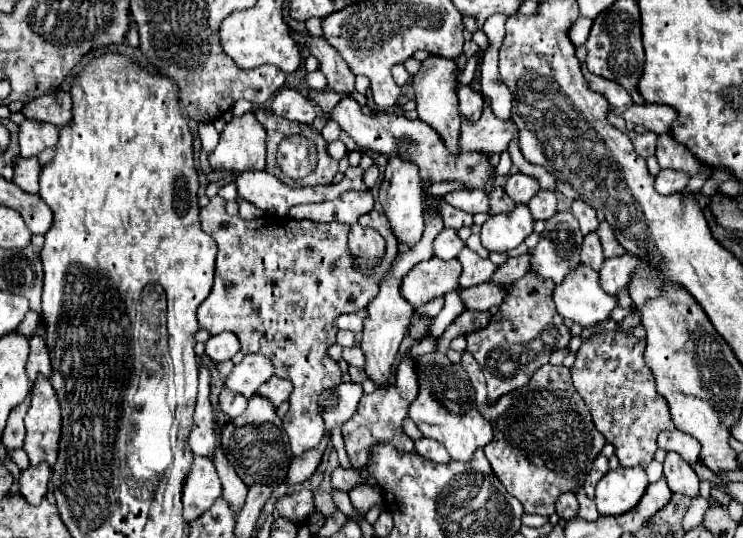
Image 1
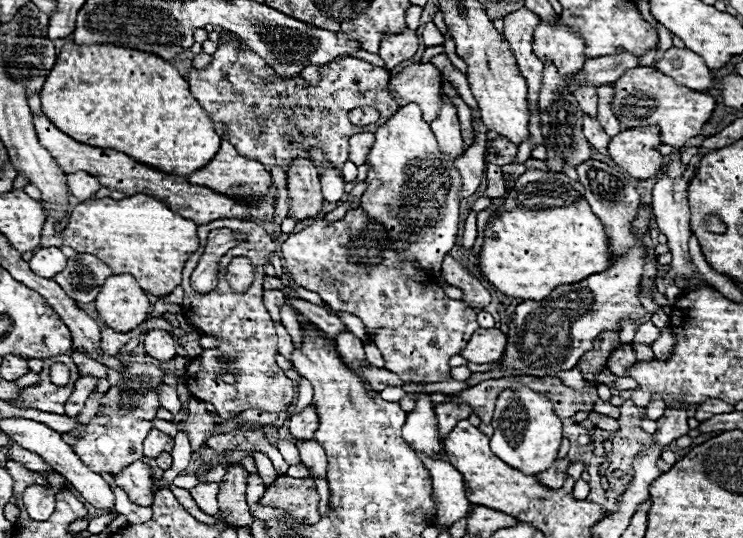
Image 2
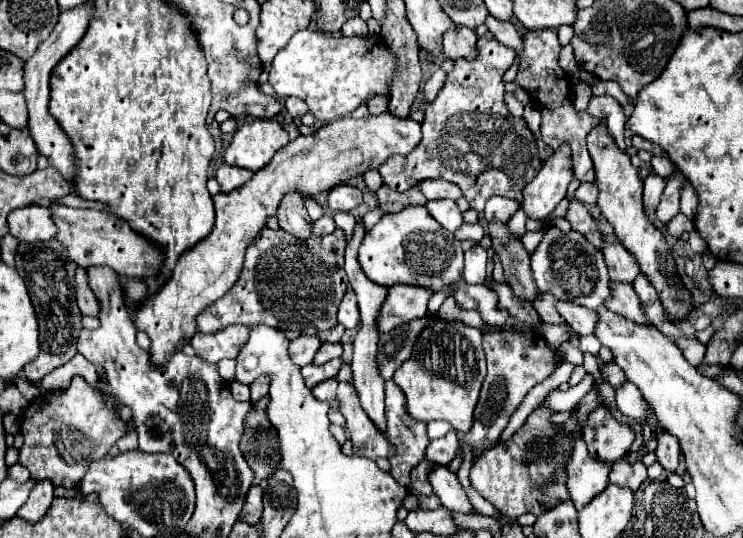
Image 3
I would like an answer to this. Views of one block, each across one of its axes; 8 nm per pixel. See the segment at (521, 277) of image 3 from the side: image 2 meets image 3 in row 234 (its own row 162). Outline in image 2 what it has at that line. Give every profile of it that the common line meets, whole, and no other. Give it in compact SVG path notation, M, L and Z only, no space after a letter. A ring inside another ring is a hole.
M498 136L492 142L492 146L490 146L488 162L490 164L498 164L498 166L504 166L504 164L516 162L516 156L518 156L518 146L514 146L512 142L508 142L508 138Z

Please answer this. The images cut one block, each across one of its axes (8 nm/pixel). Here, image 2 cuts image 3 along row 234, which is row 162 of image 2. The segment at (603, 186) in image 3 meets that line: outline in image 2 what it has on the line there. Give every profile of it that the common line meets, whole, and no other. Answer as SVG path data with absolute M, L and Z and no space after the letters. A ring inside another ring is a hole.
M626 128L610 140L608 152L616 164L628 170L638 180L656 178L664 164L664 156L656 150L660 146L660 128Z

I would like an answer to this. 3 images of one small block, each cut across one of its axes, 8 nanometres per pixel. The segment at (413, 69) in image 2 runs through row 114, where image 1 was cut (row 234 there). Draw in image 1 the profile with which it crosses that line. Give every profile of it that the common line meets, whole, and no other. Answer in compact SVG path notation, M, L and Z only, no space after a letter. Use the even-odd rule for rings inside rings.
M426 198L426 228L424 234L420 238L420 242L414 248L408 246L400 246L400 254L392 264L392 270L388 272L388 276L382 280L380 284L380 292L378 296L368 304L368 318L364 322L364 334L362 334L362 342L360 348L366 356L366 366L364 372L368 376L368 380L372 380L376 384L376 388L388 388L390 386L390 376L392 376L392 366L394 366L394 358L398 352L398 346L402 342L402 338L406 336L406 328L408 328L408 318L412 318L414 308L408 306L408 302L404 302L404 298L400 298L400 282L402 278L422 260L430 260L434 256L434 248L432 242L434 238L440 234L442 230L442 222L440 218L428 218L428 198Z

